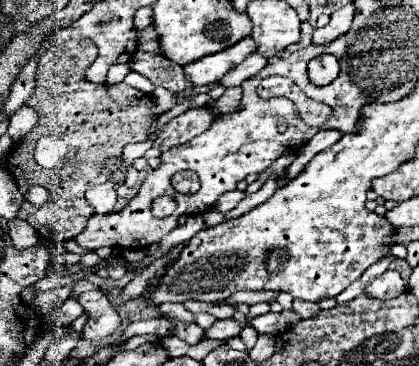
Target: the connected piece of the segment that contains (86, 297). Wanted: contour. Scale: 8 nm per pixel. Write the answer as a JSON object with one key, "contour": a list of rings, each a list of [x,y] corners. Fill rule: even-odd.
{"contour":[[[99,290],[81,292],[77,296],[77,302],[85,308],[85,312],[89,316],[89,320],[83,328],[83,338],[87,342],[107,340],[115,330],[119,330],[121,318],[103,292],[99,292]]]}

